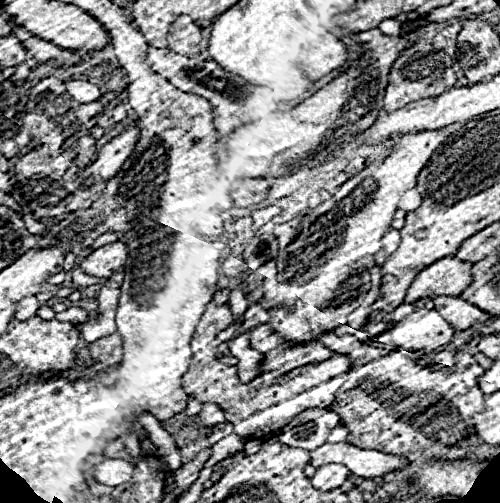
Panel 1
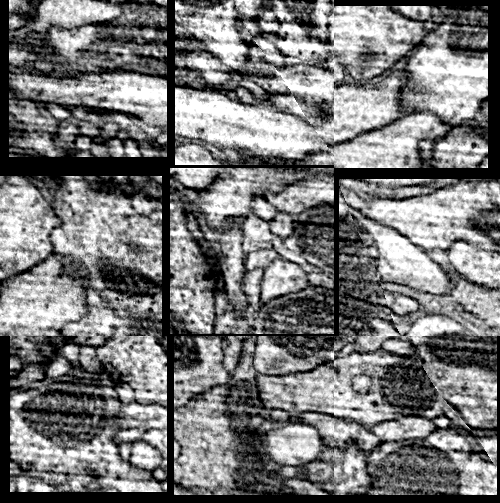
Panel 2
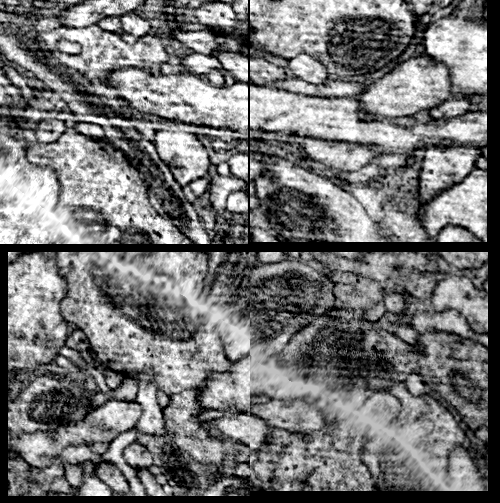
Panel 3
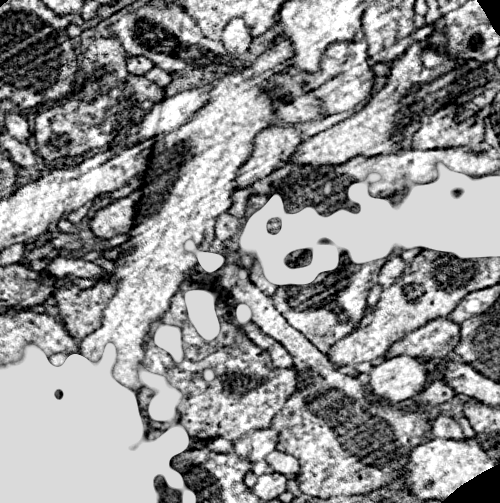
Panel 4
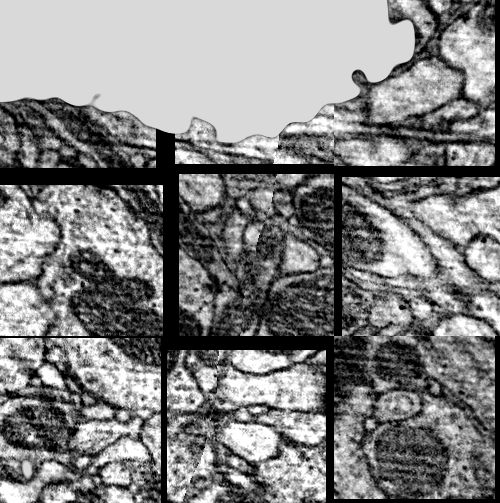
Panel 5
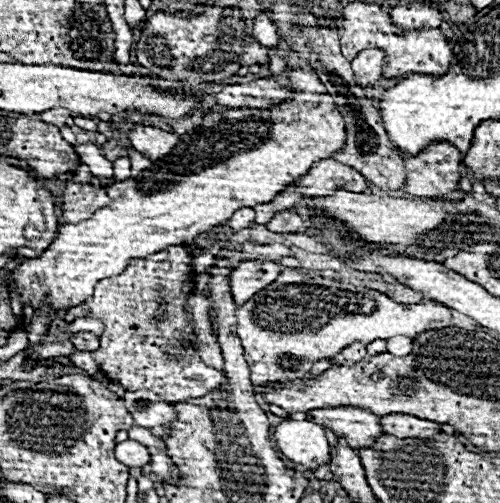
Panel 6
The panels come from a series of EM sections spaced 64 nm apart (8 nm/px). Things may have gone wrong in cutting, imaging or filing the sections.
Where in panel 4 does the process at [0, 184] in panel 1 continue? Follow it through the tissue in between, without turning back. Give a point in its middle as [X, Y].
[17, 126]

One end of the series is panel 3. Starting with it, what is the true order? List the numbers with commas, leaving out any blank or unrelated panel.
3, 5, 2, 4, 6, 1

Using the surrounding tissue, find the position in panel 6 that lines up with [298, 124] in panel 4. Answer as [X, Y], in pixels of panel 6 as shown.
[363, 176]

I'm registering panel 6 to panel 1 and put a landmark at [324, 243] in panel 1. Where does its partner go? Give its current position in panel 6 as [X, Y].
[304, 313]

